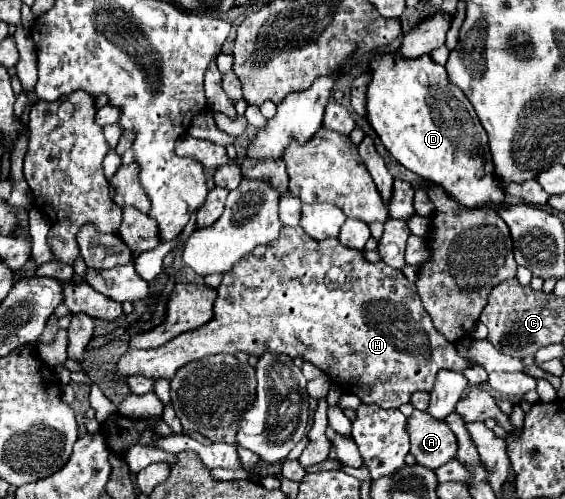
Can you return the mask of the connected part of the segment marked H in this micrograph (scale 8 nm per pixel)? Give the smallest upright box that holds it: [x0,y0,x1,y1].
[115,227,469,409]

